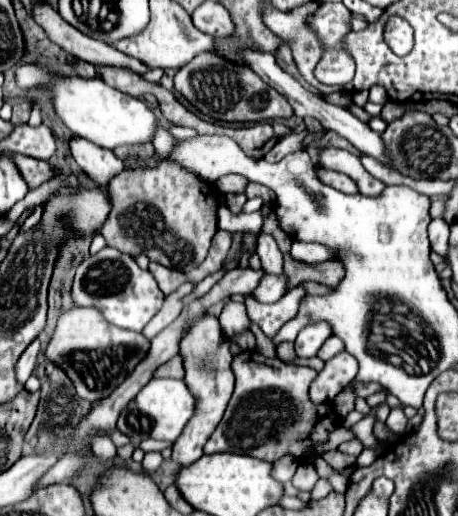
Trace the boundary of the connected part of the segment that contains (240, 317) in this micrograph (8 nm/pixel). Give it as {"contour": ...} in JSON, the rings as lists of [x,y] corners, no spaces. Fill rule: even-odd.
{"contour":[[[228,301],[220,313],[220,327],[224,331],[226,337],[236,335],[238,331],[248,329],[248,315],[246,315],[246,307],[244,303],[236,303],[236,301]]]}

